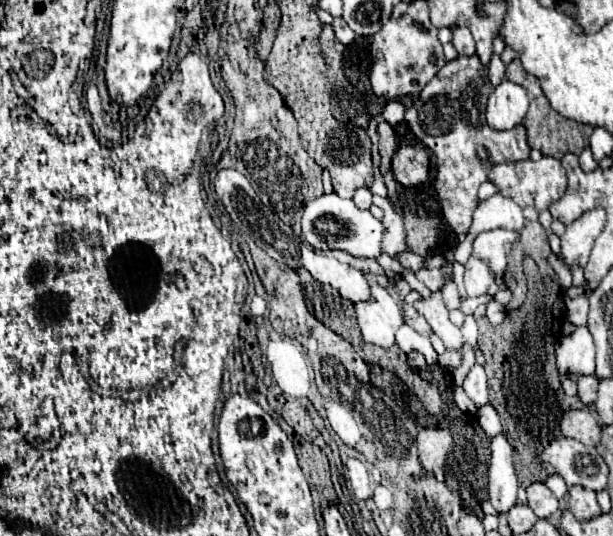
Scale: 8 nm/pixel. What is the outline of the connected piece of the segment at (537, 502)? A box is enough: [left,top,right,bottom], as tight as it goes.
[528,484,558,518]

